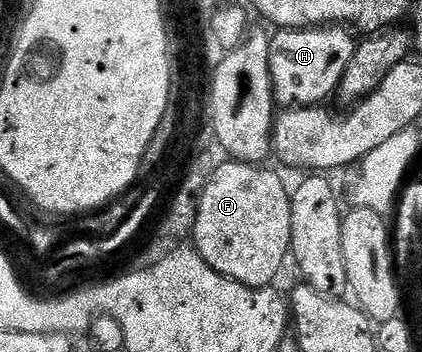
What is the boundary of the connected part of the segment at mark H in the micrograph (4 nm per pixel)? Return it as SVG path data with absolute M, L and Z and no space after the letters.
M345 25L274 30L269 40L269 68L274 100L285 109L324 104L325 98L332 96L341 84L351 57L355 57L357 45L354 32Z

